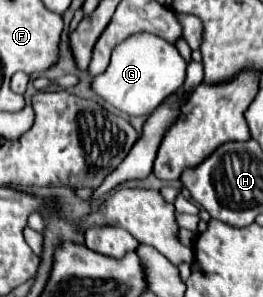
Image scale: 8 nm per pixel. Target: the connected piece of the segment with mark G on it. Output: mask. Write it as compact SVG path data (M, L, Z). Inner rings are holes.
M137 33L121 41L119 47L113 49L109 67L101 75L93 77L91 89L109 105L131 117L149 115L167 95L171 95L183 85L185 67L187 63L177 51L177 47L173 47L173 43L165 43L165 39L157 35Z

